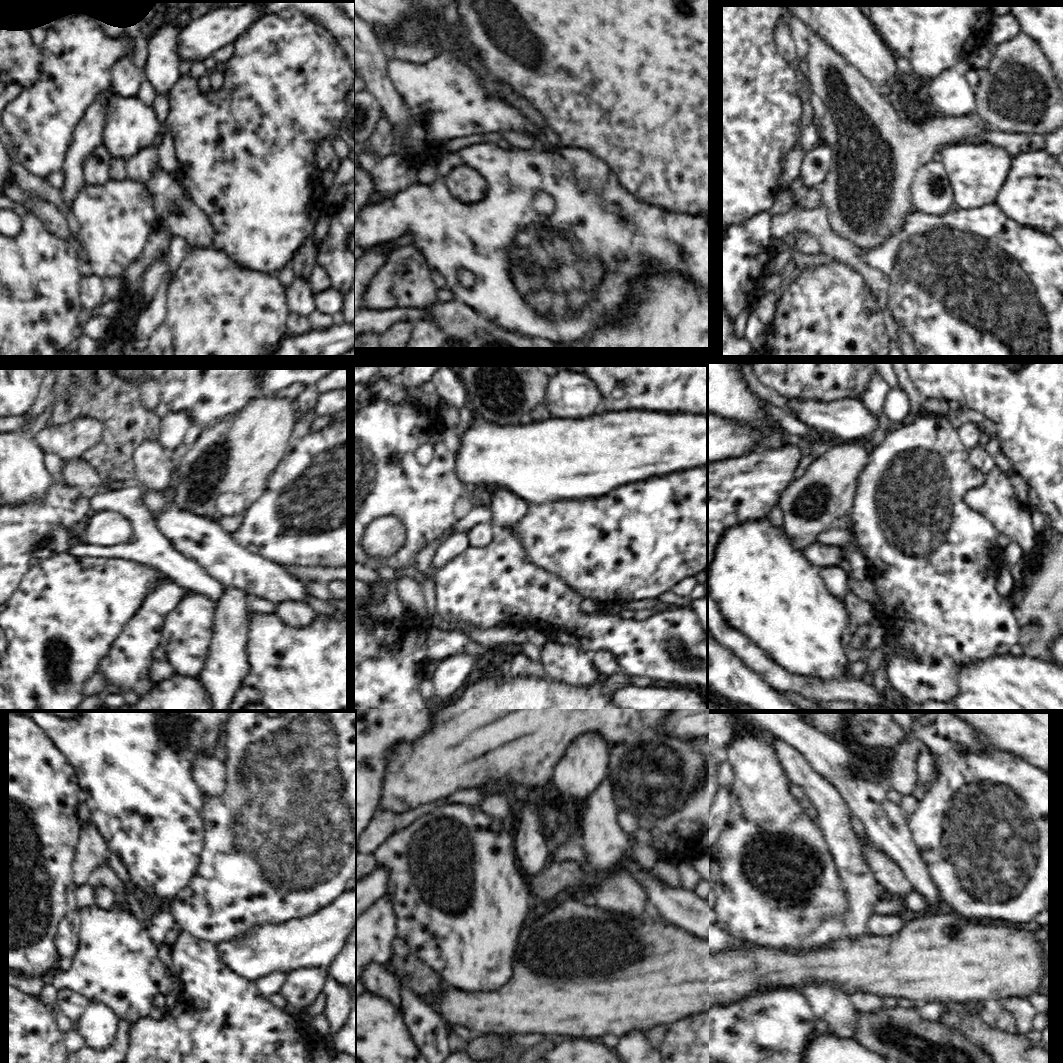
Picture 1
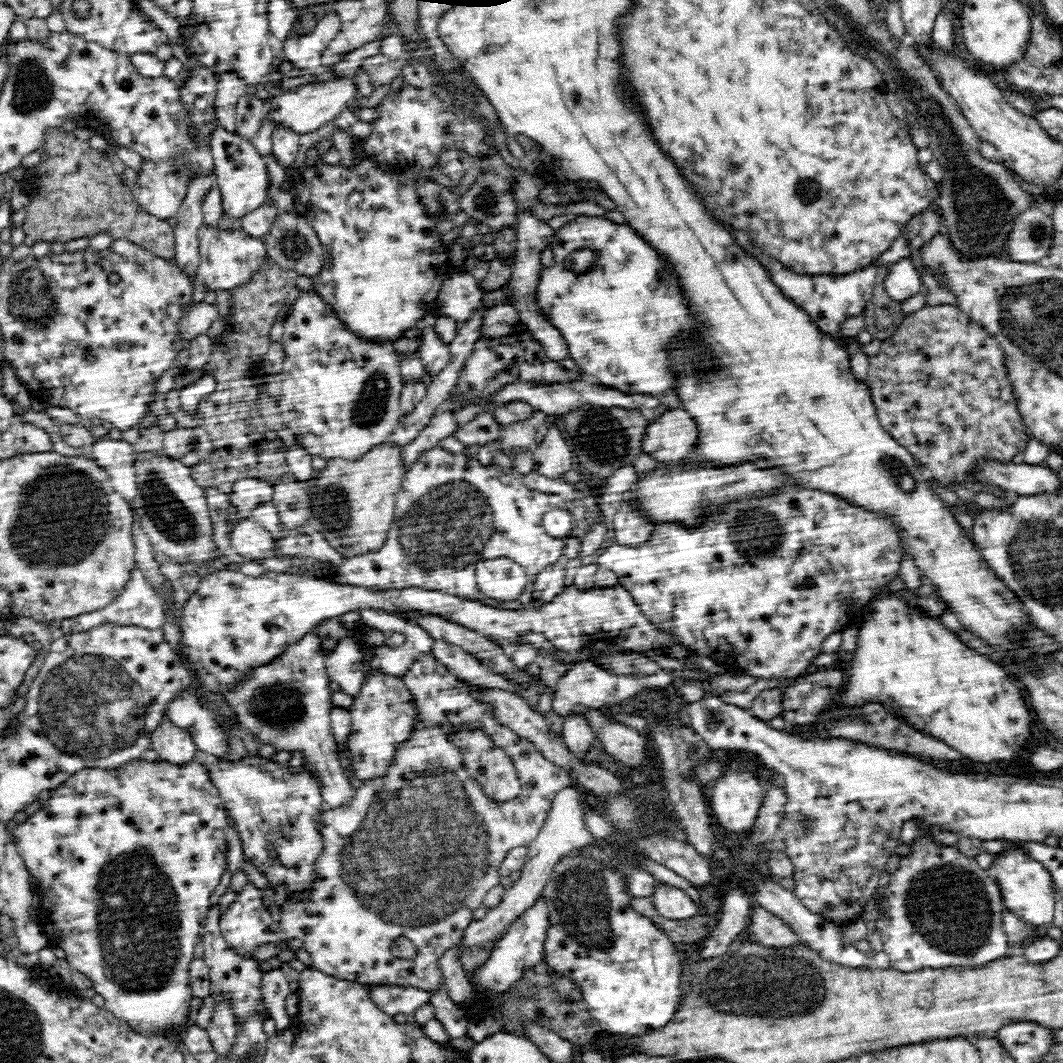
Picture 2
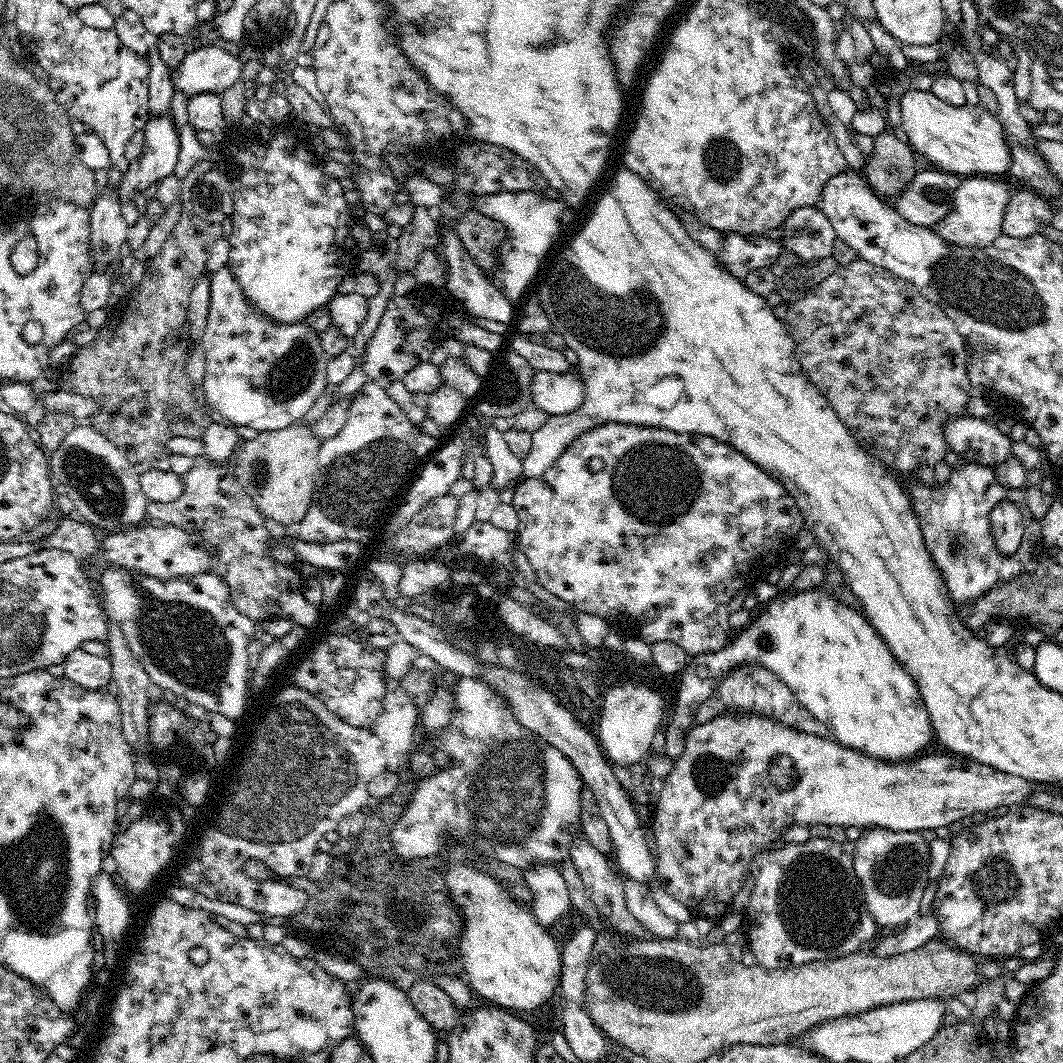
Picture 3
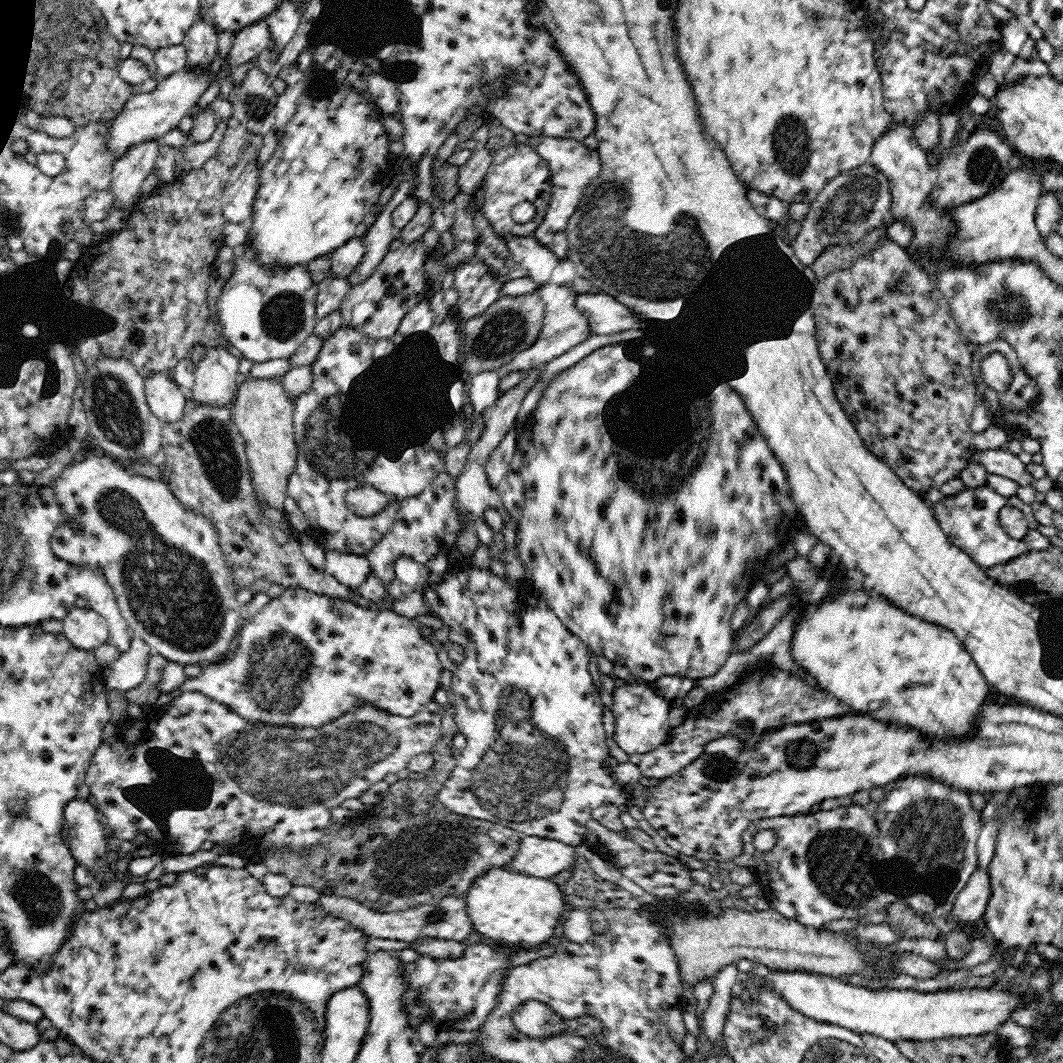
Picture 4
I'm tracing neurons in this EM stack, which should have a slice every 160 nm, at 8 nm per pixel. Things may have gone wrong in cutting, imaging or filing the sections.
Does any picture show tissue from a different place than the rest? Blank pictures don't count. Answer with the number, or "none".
none

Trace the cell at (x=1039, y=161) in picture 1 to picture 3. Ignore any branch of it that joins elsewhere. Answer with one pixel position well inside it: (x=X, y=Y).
(x=1028, y=209)

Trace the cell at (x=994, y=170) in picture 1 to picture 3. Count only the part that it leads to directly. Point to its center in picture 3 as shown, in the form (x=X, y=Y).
(x=979, y=206)

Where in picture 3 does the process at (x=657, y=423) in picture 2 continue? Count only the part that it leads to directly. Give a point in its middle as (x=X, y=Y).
(x=554, y=393)

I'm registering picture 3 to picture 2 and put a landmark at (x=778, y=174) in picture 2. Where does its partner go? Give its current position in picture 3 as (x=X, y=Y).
(x=689, y=128)

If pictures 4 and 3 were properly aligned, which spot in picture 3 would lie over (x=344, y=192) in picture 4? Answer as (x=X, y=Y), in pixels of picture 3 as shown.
(x=311, y=271)

